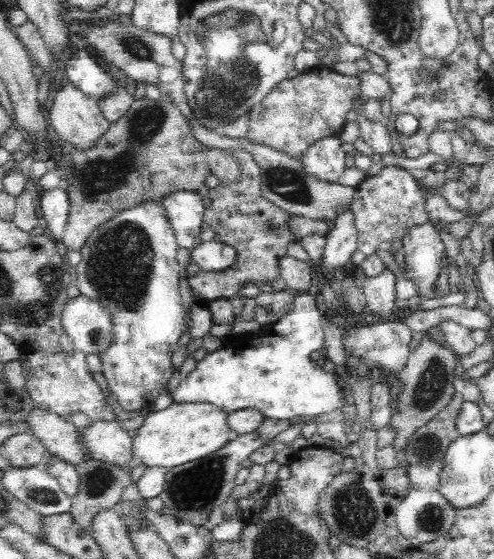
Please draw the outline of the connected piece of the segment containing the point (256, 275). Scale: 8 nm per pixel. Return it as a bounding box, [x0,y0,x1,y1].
[187,149,300,339]

